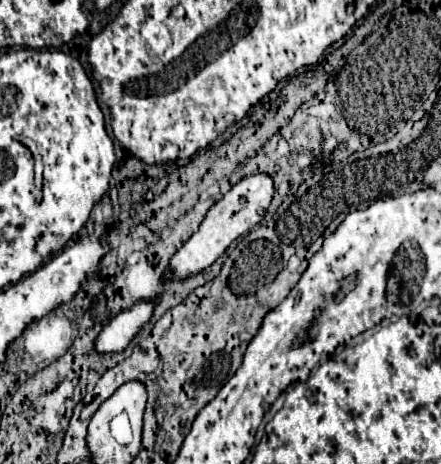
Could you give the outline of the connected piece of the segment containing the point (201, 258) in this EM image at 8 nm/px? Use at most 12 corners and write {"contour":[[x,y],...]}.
{"contour":[[246,175],[206,213],[172,257],[170,277],[210,267],[262,221],[274,195]]}

